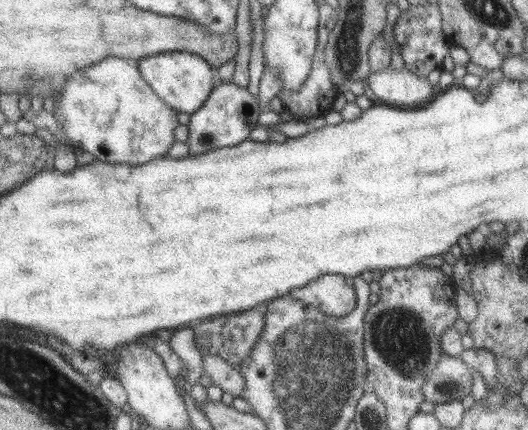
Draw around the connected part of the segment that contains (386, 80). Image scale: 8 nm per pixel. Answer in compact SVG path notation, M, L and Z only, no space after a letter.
M388 66L370 73L363 84L375 101L392 106L422 107L436 94L427 78L419 78L404 67L395 71Z

